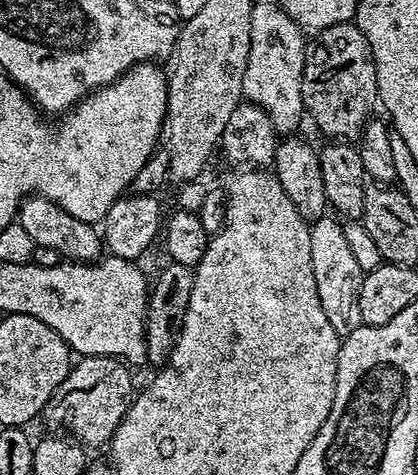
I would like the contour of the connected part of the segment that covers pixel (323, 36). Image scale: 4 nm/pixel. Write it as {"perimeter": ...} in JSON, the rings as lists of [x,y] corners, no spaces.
{"perimeter":[[[349,22],[330,26],[315,33],[316,40],[304,49],[302,98],[305,113],[328,138],[340,142],[359,141],[360,132],[373,119],[372,107],[377,107],[376,64],[372,60],[366,34]]]}

